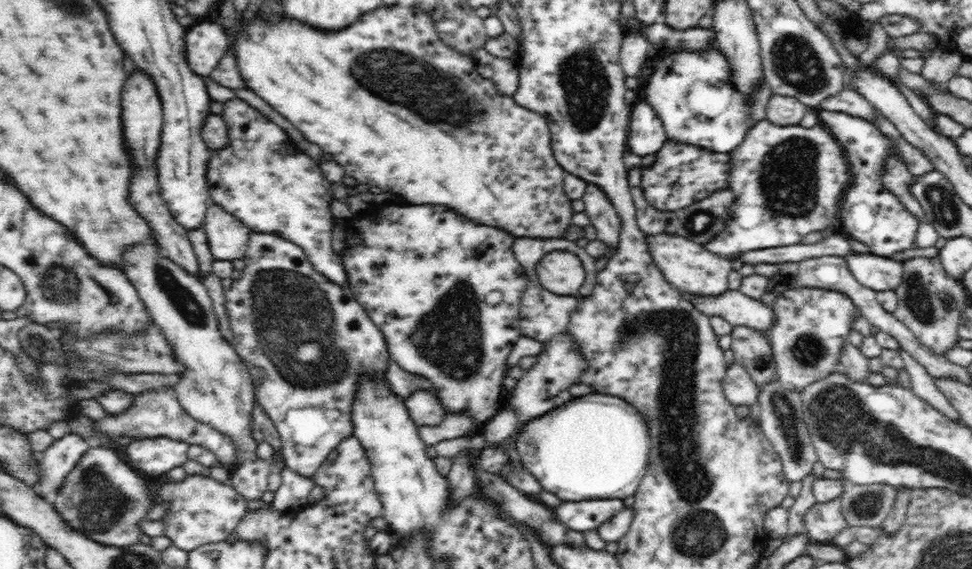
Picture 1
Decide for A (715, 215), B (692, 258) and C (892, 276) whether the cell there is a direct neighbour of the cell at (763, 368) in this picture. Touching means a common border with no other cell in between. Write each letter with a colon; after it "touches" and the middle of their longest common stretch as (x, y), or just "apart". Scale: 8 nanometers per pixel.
A: apart
B: apart
C: apart

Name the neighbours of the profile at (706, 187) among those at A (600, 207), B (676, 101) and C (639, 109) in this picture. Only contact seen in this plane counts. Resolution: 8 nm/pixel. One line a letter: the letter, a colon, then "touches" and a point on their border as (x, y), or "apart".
A: apart
B: touches (699, 147)
C: touches (660, 147)

